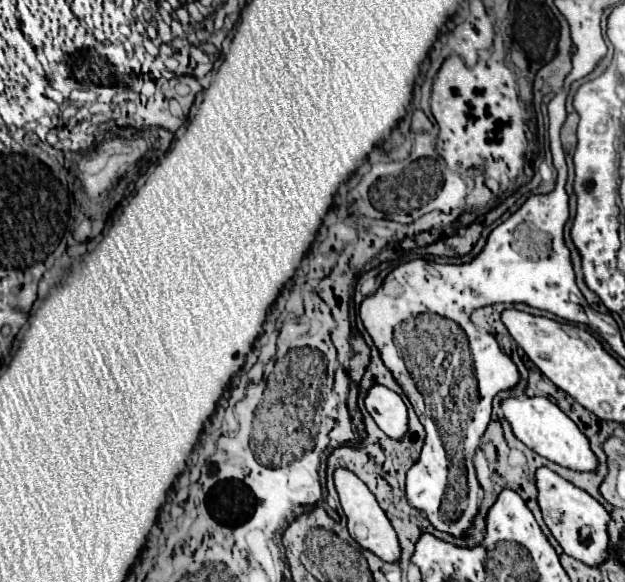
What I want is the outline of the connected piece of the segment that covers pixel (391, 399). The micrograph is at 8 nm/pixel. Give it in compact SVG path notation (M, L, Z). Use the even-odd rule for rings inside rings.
M374 383L364 399L366 411L376 425L392 439L400 439L408 431L408 413L402 397L384 385Z

